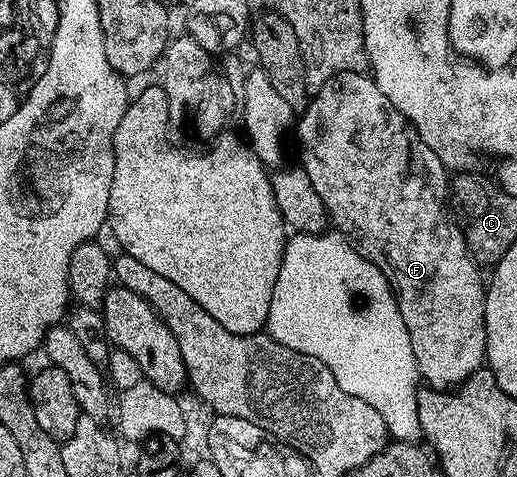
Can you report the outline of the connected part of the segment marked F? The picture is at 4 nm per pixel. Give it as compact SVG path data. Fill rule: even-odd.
M347 71L322 84L309 98L307 107L304 108L295 124L294 135L295 131L296 139L300 142L301 147L300 159L298 159L299 166L303 167L306 177L310 177L310 185L314 185L318 197L322 197L322 205L326 205L331 226L347 239L349 245L363 259L370 261L386 277L398 309L402 313L406 333L410 333L410 349L414 349L414 361L420 370L421 380L434 391L450 391L459 387L472 374L481 370L486 363L486 313L484 312L486 283L483 278L480 280L481 268L473 259L472 254L468 252L463 231L450 218L448 204L449 168L444 166L438 153L434 153L434 149L430 149L430 145L426 145L426 141L422 141L422 137L414 129L411 121L398 108L390 105L386 93L382 93L382 89L378 89L375 79L368 73Z

